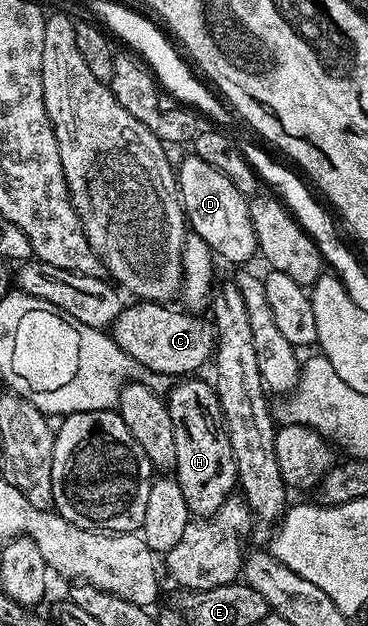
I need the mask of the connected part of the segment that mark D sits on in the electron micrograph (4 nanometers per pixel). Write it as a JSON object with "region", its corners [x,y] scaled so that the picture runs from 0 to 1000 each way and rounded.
{"region":[[[516,246],[495,257],[481,257],[484,315],[495,318],[495,334],[505,337],[514,369],[554,380],[573,403],[595,417],[617,415],[625,422],[666,423],[701,403],[696,367],[685,367],[679,319],[587,265],[554,259],[535,246]]]}

